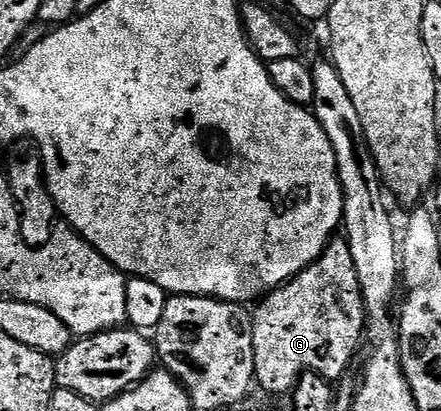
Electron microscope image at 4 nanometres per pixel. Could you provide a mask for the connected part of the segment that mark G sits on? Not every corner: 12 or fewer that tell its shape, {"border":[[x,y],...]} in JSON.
{"border":[[346,236],[267,294],[258,388],[346,375],[369,325]]}

